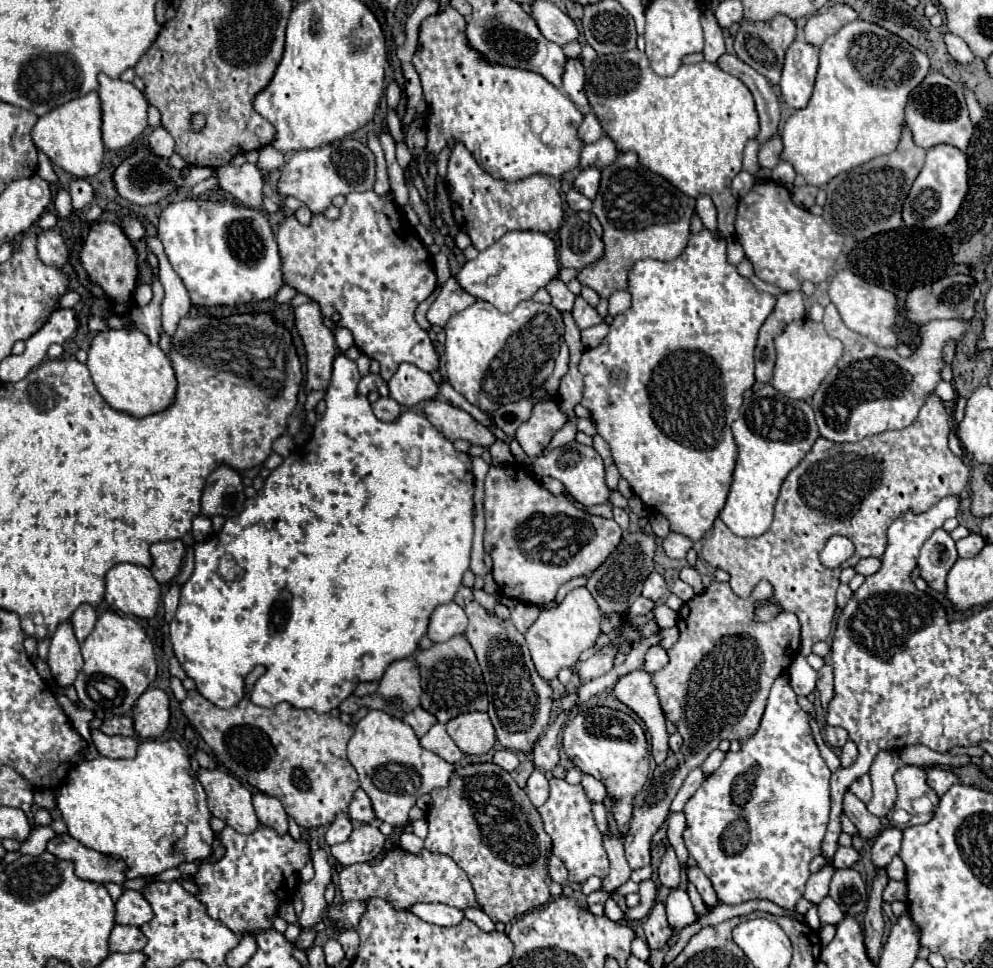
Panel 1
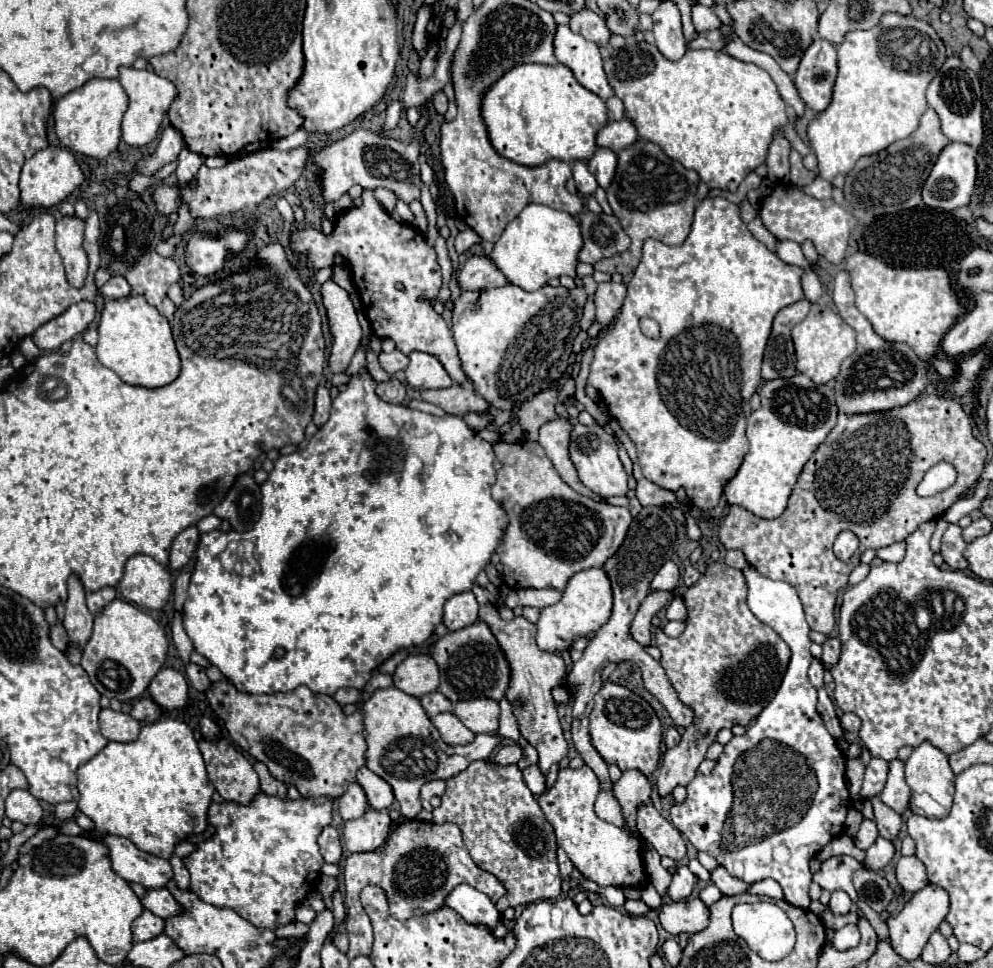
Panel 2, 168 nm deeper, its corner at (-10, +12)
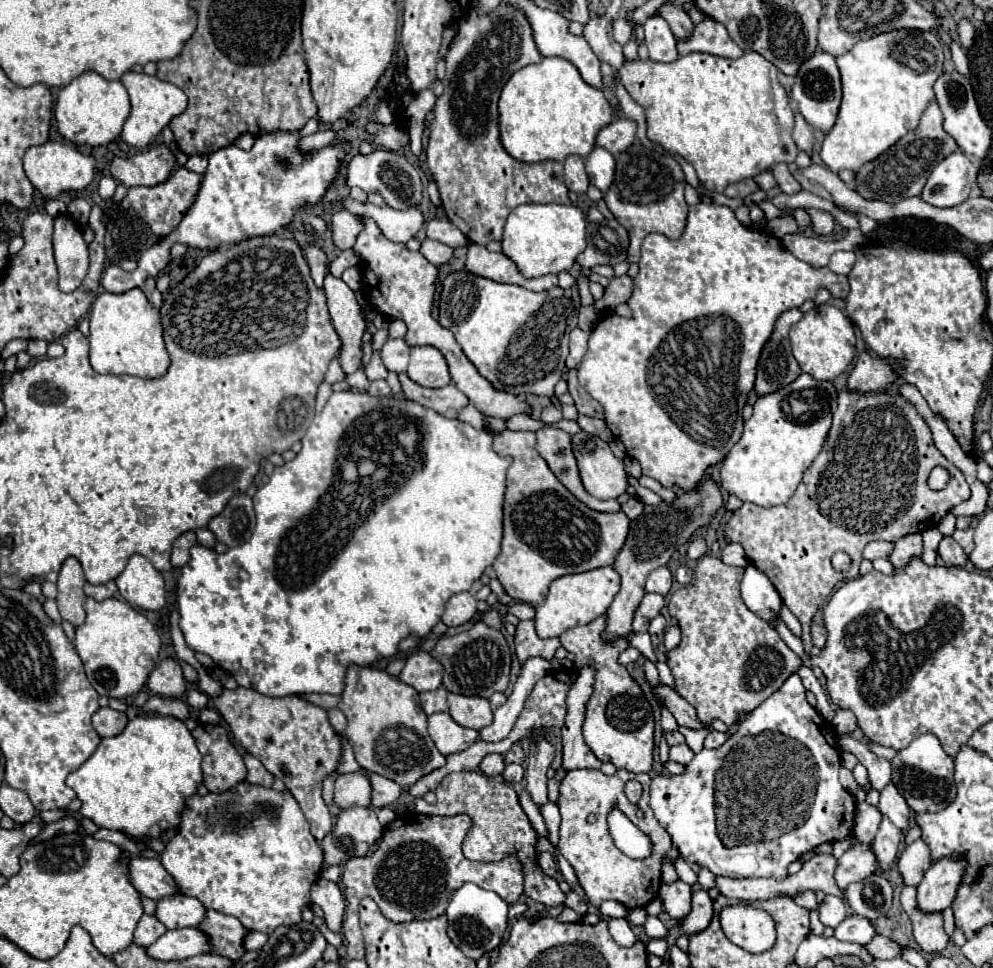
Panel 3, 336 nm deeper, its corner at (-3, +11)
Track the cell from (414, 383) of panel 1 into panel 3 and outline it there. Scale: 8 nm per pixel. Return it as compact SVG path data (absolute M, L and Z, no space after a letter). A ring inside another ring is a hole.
M413 347L407 375L421 387L437 389L451 383L445 357L435 347Z

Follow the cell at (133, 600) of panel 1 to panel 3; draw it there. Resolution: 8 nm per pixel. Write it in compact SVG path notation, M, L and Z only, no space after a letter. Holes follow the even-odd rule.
M133 555L115 583L121 597L133 607L157 611L165 605L163 575L143 555Z

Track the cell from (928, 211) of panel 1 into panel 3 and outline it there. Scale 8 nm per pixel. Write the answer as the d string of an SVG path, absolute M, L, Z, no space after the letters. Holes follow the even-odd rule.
M957 149L931 171L921 199L935 207L955 207L969 197L975 179L977 167Z

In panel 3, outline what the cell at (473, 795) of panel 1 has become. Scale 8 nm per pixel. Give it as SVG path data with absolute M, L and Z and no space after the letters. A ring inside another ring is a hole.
M467 771L467 773L449 773L441 785L435 791L437 803L429 805L425 799L415 799L415 811L419 815L467 815L471 819L471 829L467 831L463 839L463 855L469 861L501 861L509 855L515 855L517 861L523 867L523 893L531 897L533 901L555 907L565 901L565 893L559 889L559 883L543 875L543 869L539 867L539 853L537 853L537 831L531 827L525 811L519 805L519 797L513 791L511 785L499 779L491 779L483 775L481 771Z

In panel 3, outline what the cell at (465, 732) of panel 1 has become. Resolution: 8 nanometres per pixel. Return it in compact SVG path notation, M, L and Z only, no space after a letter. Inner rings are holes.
M449 693L447 703L449 703L449 715L463 727L479 731L493 721L489 701L483 697L465 697Z

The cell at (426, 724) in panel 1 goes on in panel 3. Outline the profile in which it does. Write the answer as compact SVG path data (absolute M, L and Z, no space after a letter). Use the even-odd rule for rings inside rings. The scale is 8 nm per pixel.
M439 687L437 691L421 693L421 707L423 707L425 715L447 711L447 703L445 701L447 701L447 691L443 687Z

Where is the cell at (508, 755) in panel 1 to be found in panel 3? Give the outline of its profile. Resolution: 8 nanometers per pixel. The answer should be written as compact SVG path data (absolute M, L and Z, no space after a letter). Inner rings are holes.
M499 753L485 755L483 761L481 761L481 765L479 765L479 769L481 769L487 777L497 777L497 775L501 775L503 769L505 769L505 759L503 759L503 755L499 755Z

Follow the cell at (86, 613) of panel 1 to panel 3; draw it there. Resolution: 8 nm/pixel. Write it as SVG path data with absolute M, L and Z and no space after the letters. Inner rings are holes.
M85 583L85 595L91 597L91 599L95 599L95 601L105 601L105 599L112 597L116 591L116 585L113 586L110 583L106 585L91 585L91 583Z

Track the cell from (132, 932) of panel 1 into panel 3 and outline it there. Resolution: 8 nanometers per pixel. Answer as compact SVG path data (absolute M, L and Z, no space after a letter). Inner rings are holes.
M143 915L137 923L135 929L135 945L139 947L149 947L151 943L155 943L167 929L161 925L161 921L153 915Z

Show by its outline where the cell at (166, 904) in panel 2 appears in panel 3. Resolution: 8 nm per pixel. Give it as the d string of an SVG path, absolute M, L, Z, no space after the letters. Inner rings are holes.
M175 893L175 895L163 897L157 901L155 917L167 929L197 927L205 917L205 907L193 897L185 897L181 893Z

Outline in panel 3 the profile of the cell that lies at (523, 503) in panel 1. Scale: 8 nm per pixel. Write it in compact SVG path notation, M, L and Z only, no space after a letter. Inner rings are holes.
M505 429L495 435L493 451L513 459L507 471L503 503L503 547L493 561L497 579L507 595L515 601L541 605L547 597L549 585L557 577L613 563L629 533L629 517L623 511L599 513L571 495L537 453L535 433Z

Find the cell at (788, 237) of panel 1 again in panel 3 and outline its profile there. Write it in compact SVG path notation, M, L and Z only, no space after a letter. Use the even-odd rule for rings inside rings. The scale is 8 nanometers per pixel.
M805 209L805 211L807 211L809 217L811 217L811 227L813 227L815 235L825 237L825 235L831 235L831 233L833 233L837 221L835 221L835 217L833 217L831 213L821 211L821 209Z

